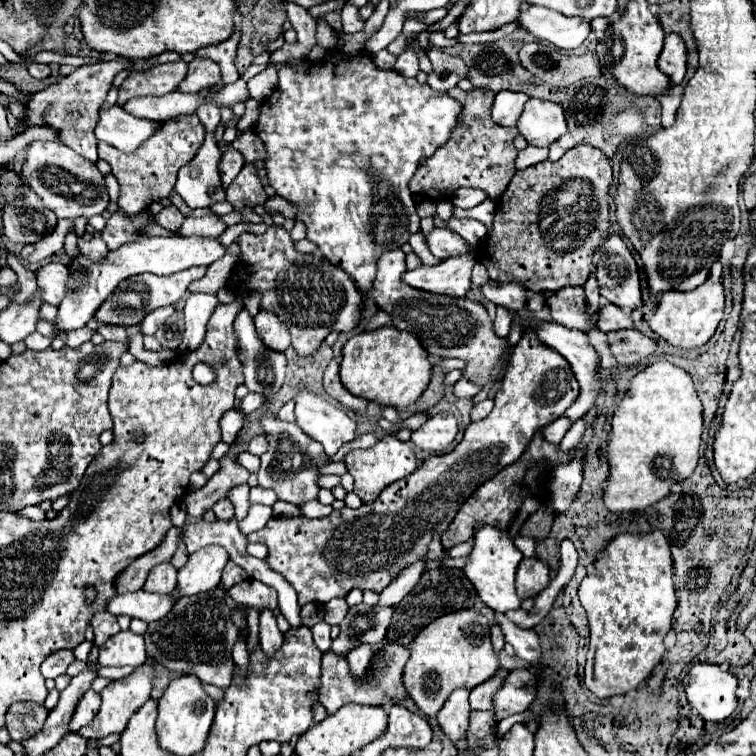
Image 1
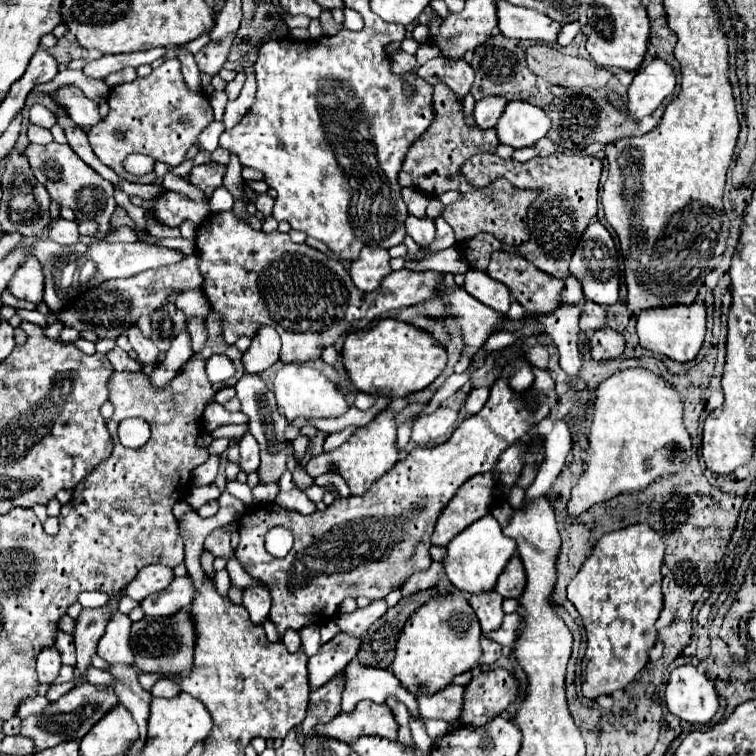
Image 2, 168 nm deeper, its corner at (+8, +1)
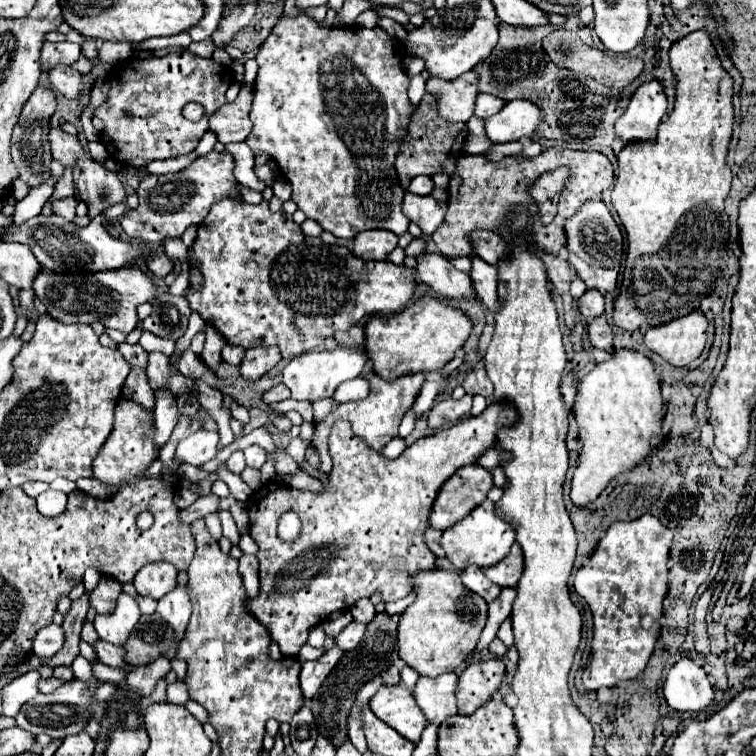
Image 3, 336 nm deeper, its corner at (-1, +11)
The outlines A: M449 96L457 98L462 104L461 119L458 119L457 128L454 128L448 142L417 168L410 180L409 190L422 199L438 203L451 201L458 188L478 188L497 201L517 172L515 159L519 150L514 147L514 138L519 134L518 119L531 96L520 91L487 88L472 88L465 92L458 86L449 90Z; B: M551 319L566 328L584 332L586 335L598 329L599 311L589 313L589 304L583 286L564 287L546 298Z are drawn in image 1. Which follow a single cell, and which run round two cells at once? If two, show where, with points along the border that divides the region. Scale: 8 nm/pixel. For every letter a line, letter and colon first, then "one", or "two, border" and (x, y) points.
A: two, border (496, 90), (491, 105), (491, 118), (502, 126), (516, 127)
B: one

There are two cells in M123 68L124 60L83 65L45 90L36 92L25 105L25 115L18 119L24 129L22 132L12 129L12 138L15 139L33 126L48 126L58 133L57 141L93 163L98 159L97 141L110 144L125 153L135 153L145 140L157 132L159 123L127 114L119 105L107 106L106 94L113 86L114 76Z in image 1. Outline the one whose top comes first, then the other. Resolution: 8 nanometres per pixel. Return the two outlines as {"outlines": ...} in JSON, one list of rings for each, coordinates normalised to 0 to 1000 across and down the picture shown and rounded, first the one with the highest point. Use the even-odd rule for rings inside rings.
{"outlines":[[[[164,79],[110,86],[60,119],[48,122],[40,128],[40,135],[33,139],[33,152],[24,157],[32,171],[29,175],[16,171],[16,183],[20,184],[44,167],[63,167],[77,176],[75,187],[126,216],[130,210],[126,168],[130,164],[131,148],[142,140],[140,124],[149,114],[151,101],[163,90]]],[[[157,139],[139,140],[131,148],[126,183],[165,202],[179,202],[192,185],[208,175],[205,159],[180,156],[163,148]]]]}

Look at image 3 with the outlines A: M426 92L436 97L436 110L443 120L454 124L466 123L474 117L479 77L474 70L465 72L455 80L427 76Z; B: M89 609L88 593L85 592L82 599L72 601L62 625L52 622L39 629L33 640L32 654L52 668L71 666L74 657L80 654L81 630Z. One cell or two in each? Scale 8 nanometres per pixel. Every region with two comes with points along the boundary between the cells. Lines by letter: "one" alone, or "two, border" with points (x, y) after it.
A: one
B: two, border (62, 625), (63, 644), (48, 663)

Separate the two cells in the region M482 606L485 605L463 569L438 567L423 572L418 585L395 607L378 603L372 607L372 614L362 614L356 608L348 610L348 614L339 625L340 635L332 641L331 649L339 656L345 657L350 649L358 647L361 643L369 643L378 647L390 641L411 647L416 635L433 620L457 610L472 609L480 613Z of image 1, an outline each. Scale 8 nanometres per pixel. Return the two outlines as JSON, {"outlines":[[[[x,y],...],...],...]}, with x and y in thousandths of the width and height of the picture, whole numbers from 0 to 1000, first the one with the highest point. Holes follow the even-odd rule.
{"outlines":[[[[579,750],[566,754],[558,758],[553,774],[522,802],[511,848],[528,849],[533,854],[544,856],[550,840],[573,820],[604,807],[624,806],[635,811],[638,802],[642,800],[612,753]]],[[[503,798],[492,803],[492,812],[479,812],[471,804],[460,807],[448,827],[450,840],[439,848],[439,861],[456,869],[463,858],[474,856],[478,851],[505,854],[511,849],[521,808],[522,803]]]]}

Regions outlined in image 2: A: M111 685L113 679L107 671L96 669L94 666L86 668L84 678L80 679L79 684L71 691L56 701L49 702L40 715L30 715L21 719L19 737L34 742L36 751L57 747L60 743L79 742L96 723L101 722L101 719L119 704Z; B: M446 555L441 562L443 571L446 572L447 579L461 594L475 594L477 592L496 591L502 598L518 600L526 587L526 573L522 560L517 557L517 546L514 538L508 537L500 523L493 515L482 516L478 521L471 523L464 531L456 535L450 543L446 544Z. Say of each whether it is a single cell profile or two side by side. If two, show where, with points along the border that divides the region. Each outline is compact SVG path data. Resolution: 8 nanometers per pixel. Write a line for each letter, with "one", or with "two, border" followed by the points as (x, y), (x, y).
A: two, border (82, 678), (92, 684), (110, 686)
B: two, border (516, 554), (505, 564), (499, 573), (494, 582), (493, 590)

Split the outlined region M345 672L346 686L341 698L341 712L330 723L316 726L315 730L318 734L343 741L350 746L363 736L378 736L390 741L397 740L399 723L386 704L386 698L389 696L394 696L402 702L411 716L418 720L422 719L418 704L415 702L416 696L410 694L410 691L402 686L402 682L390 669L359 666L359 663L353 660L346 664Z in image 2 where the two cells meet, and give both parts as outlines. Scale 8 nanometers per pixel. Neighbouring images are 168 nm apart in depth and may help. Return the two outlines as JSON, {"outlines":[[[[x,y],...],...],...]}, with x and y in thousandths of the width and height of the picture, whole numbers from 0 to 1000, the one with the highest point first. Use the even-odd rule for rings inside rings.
{"outlines":[[[[467,873],[458,878],[456,889],[458,907],[451,923],[451,942],[462,944],[483,926],[509,930],[512,922],[521,921],[538,935],[544,947],[558,951],[549,929],[550,921],[532,907],[516,885],[475,881]]],[[[488,926],[474,930],[462,944],[450,942],[437,956],[417,962],[421,971],[463,987],[480,974],[525,979],[526,964],[528,956],[513,931]]]]}

